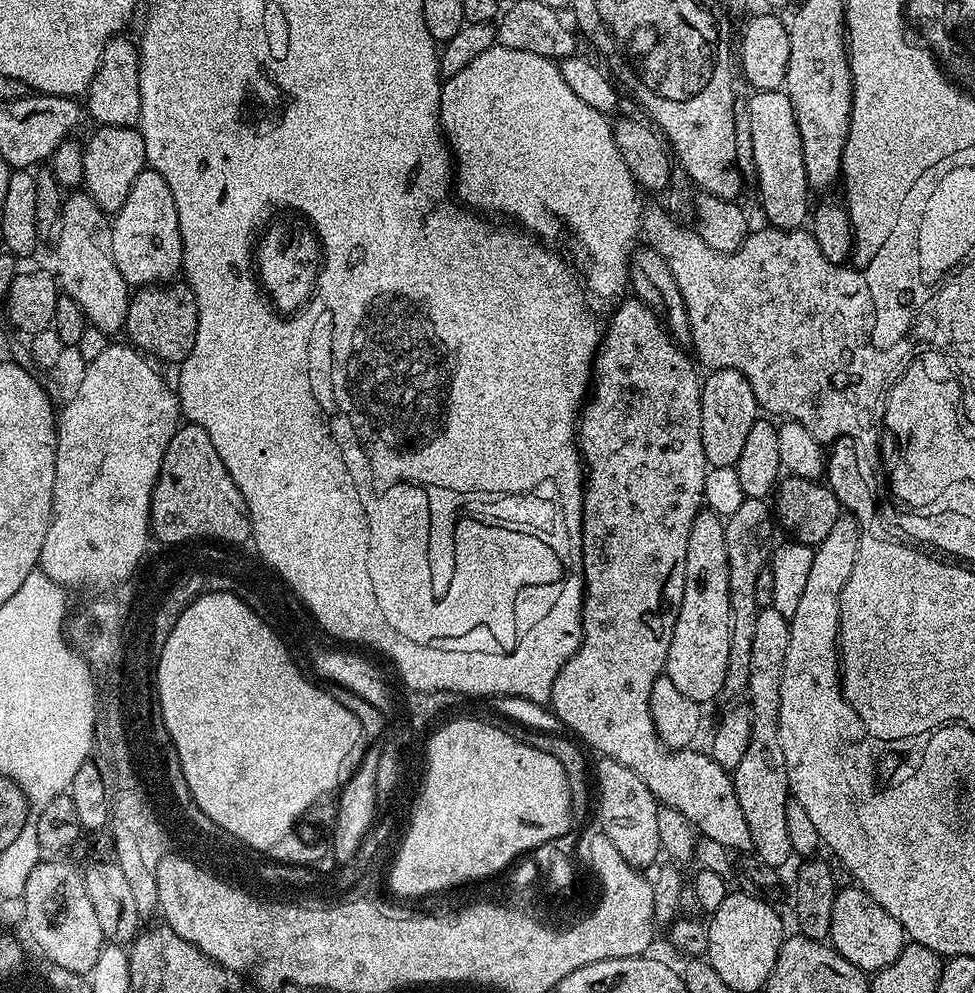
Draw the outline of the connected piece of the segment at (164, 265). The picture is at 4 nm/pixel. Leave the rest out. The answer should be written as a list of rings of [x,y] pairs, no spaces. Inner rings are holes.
[[[150,167],[134,178],[122,210],[111,217],[112,253],[122,278],[130,286],[147,286],[172,282],[181,275],[182,234],[178,230],[178,206],[174,206],[174,194],[166,186],[166,178]]]

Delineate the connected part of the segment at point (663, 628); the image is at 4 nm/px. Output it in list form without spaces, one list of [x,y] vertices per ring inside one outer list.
[[[624,298],[617,304],[620,305],[617,306],[616,313],[608,324],[608,333],[605,334],[604,340],[602,336],[602,343],[595,353],[594,363],[590,368],[590,388],[591,391],[596,391],[596,397],[592,401],[589,399],[583,405],[578,416],[578,447],[583,463],[586,465],[586,491],[582,496],[582,527],[578,532],[579,547],[580,544],[584,547],[584,556],[582,552],[584,636],[580,640],[578,650],[566,662],[566,666],[558,670],[558,678],[554,678],[550,708],[556,711],[557,718],[569,728],[567,731],[573,737],[579,738],[589,749],[592,747],[594,751],[600,752],[596,754],[601,757],[617,760],[622,762],[622,766],[634,770],[634,774],[638,774],[638,778],[646,782],[646,786],[655,794],[660,804],[674,806],[674,810],[682,810],[682,814],[686,814],[686,818],[692,821],[695,831],[700,836],[714,838],[714,842],[722,842],[722,846],[730,850],[748,854],[752,852],[750,826],[746,826],[746,814],[742,814],[742,806],[738,806],[738,794],[732,785],[729,769],[718,766],[718,762],[713,760],[707,751],[695,752],[695,747],[692,746],[665,748],[664,743],[656,735],[654,718],[650,714],[650,690],[656,679],[665,671],[670,654],[670,642],[674,638],[674,626],[682,606],[682,594],[686,590],[686,550],[690,546],[690,530],[694,526],[694,518],[705,507],[704,483],[710,465],[706,458],[706,450],[702,450],[702,402],[700,401],[702,376],[701,373],[696,373],[697,365],[693,357],[689,353],[688,357],[680,349],[683,347],[673,340],[668,329],[660,321],[660,316],[654,310],[650,310],[650,306],[635,298]]]

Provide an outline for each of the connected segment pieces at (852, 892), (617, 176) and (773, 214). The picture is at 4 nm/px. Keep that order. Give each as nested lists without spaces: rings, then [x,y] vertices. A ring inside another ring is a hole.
[[[859,886],[841,888],[837,891],[828,935],[836,952],[842,954],[846,962],[862,969],[865,974],[875,974],[880,969],[890,966],[890,962],[898,958],[906,943],[902,925],[891,917],[870,893]]]
[[[493,46],[490,50],[478,54],[478,58],[474,58],[465,68],[458,70],[458,74],[447,77],[440,85],[440,126],[454,157],[455,195],[457,192],[461,196],[459,199],[469,209],[479,210],[484,214],[501,212],[502,215],[517,220],[517,222],[512,222],[519,225],[521,229],[527,230],[537,237],[539,237],[538,235],[545,236],[546,239],[553,240],[556,244],[565,244],[569,252],[567,252],[567,255],[569,257],[572,255],[576,259],[577,265],[575,264],[575,267],[578,272],[578,267],[580,267],[581,273],[579,272],[579,275],[582,280],[582,275],[584,275],[585,281],[583,280],[583,283],[585,285],[588,283],[604,300],[610,299],[611,296],[623,297],[629,287],[628,260],[632,257],[634,245],[639,241],[636,239],[641,239],[642,217],[646,207],[645,201],[640,201],[642,189],[630,174],[630,170],[618,150],[618,142],[612,133],[613,125],[610,120],[608,124],[608,120],[609,117],[605,113],[594,110],[594,106],[582,102],[582,98],[578,98],[574,94],[574,90],[570,90],[570,86],[566,84],[566,78],[562,78],[557,61],[547,56],[530,54],[526,50],[510,50],[509,48]]]
[[[753,91],[746,103],[748,109],[748,132],[752,135],[752,164],[756,167],[756,184],[760,187],[760,208],[769,225],[780,228],[784,232],[803,229],[810,220],[810,189],[806,178],[806,162],[802,158],[802,138],[798,134],[798,122],[794,114],[794,106],[787,92]]]

